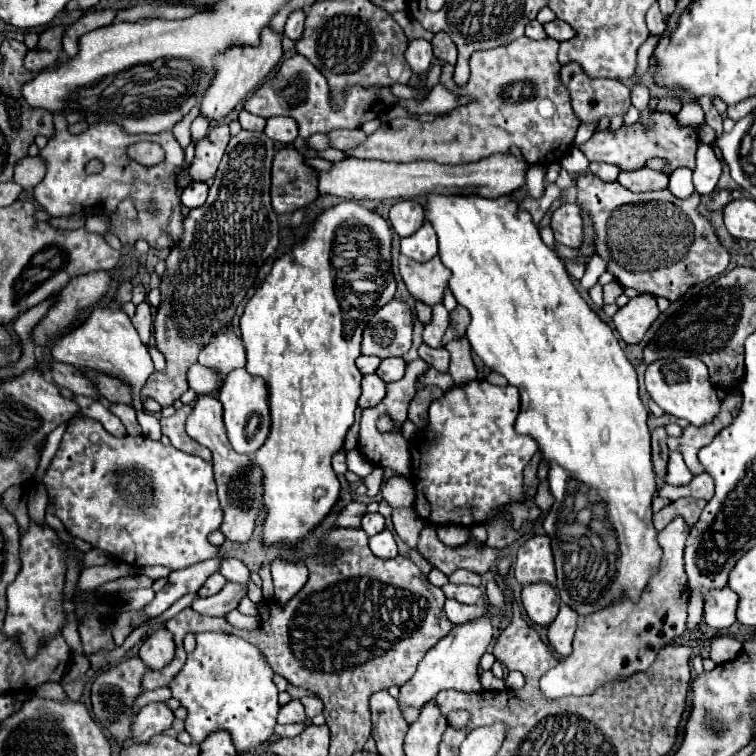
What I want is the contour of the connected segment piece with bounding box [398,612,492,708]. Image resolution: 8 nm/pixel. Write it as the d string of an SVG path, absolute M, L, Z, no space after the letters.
M486 612L480 618L474 618L464 624L454 624L452 630L440 638L420 660L416 674L400 686L398 702L414 708L422 708L424 702L432 700L440 690L460 690L460 692L480 692L482 684L478 678L478 660L486 652L492 640L492 620Z

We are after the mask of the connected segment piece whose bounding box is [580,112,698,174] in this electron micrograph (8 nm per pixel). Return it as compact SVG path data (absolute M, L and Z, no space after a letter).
M654 112L654 126L650 130L644 130L640 122L634 126L622 126L616 132L596 132L588 142L580 146L584 156L590 162L608 162L608 164L618 164L622 170L638 170L646 164L648 158L666 158L666 174L672 172L672 168L688 166L694 168L694 154L698 146L698 130L690 126L678 126L672 114L660 114Z

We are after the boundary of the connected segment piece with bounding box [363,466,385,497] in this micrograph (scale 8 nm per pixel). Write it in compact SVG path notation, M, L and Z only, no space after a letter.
M375 466L374 469L378 470L373 470L371 474L369 474L367 477L363 479L363 483L366 485L368 489L366 494L369 497L374 497L377 494L376 489L381 489L381 485L385 481L384 471L379 470L383 468Z

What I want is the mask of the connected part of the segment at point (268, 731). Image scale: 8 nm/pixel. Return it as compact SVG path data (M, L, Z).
M204 632L196 634L196 650L188 654L184 668L168 686L188 710L186 732L196 744L216 730L228 730L236 750L242 752L264 744L274 732L280 704L272 676L272 668L250 642L222 632Z

